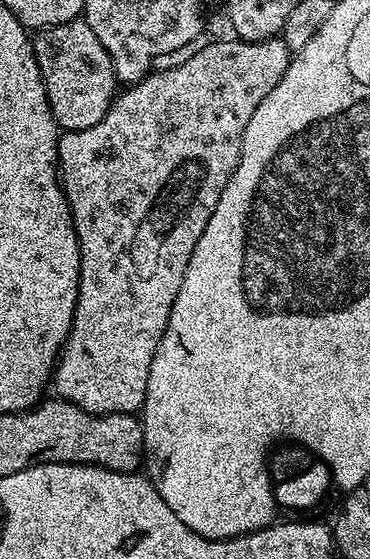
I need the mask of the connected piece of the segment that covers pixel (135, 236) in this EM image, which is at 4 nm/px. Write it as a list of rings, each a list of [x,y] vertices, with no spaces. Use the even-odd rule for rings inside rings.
[[[282,36],[270,37],[264,41],[230,40],[208,40],[207,46],[197,51],[197,55],[193,55],[193,59],[189,59],[185,64],[172,69],[156,68],[138,84],[124,88],[111,102],[109,111],[103,116],[101,123],[93,123],[93,127],[84,129],[68,129],[59,138],[59,176],[63,193],[67,196],[67,206],[71,208],[71,218],[75,224],[79,244],[79,294],[71,334],[63,344],[63,351],[59,354],[53,374],[53,389],[59,392],[56,394],[62,400],[90,413],[138,414],[142,410],[145,391],[149,387],[149,369],[153,367],[153,355],[157,355],[157,347],[167,330],[173,303],[177,303],[177,291],[181,291],[181,279],[185,279],[189,255],[193,255],[193,247],[197,247],[197,239],[201,239],[201,231],[205,231],[205,223],[209,223],[209,215],[213,215],[217,199],[221,199],[221,191],[225,191],[225,183],[229,183],[237,167],[245,127],[249,127],[253,111],[257,111],[265,95],[269,95],[269,91],[273,91],[273,87],[281,83],[293,56],[290,47],[283,42]]]

